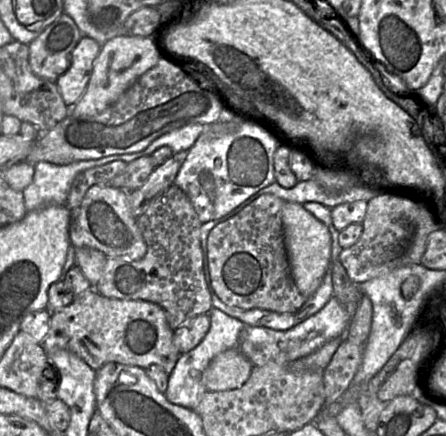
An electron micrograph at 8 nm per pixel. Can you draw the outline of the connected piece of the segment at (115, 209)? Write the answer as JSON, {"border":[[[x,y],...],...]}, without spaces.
{"border":[[[94,185],[87,190],[80,205],[71,210],[70,243],[75,248],[96,249],[106,257],[140,260],[146,254],[147,245],[137,225],[137,218],[129,205],[129,192],[121,188]]]}

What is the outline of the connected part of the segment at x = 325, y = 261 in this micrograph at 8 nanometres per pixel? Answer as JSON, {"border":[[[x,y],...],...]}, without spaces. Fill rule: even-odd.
{"border":[[[285,201],[281,217],[291,275],[298,290],[308,298],[318,289],[331,267],[331,234],[327,226],[308,212],[302,204]]]}

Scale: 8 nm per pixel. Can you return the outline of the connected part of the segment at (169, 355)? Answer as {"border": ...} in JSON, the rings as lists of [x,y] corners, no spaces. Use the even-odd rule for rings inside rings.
{"border":[[[90,288],[75,297],[68,306],[51,313],[49,331],[41,343],[47,355],[48,352],[66,350],[77,355],[95,371],[109,362],[137,366],[142,369],[159,365],[169,375],[180,357],[172,342],[173,330],[167,324],[163,309],[157,304],[143,300],[107,298],[94,288]]]}

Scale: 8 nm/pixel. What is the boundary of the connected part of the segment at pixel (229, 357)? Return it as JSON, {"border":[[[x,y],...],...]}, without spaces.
{"border":[[[229,349],[210,361],[203,374],[203,383],[210,392],[234,390],[248,380],[253,367],[240,351]]]}

